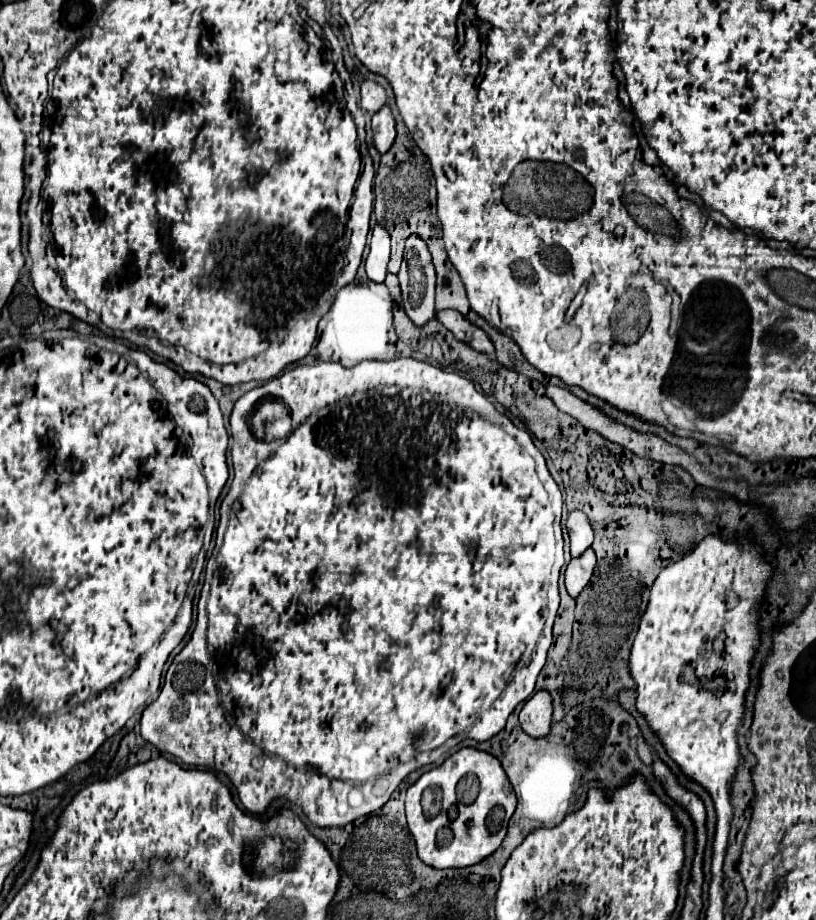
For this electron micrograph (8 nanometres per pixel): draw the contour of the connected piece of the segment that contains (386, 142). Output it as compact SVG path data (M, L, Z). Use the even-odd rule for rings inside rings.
M384 106L380 112L376 112L372 116L372 140L374 140L374 146L380 154L386 154L396 138L396 130L394 130L394 118L390 114L390 108Z

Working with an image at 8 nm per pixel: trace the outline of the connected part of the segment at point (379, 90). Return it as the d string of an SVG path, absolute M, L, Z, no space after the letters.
M366 80L366 82L362 84L360 106L362 106L366 112L374 114L374 112L380 110L384 104L386 104L386 92L384 92L384 88L378 86L376 82L368 82L368 80Z

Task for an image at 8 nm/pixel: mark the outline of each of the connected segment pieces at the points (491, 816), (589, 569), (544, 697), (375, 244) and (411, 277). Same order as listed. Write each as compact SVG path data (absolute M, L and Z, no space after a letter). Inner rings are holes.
M476 748L458 750L448 760L444 760L442 766L424 772L418 778L418 782L414 782L406 792L406 818L408 818L408 828L416 840L418 856L424 864L440 870L468 868L494 854L506 836L508 820L514 814L514 808L516 808L516 794L508 784L508 778L500 762L492 754L480 752ZM466 774L474 774L480 782L480 792L472 804L462 804L456 796L456 786ZM428 786L440 786L444 792L442 812L434 820L426 820L420 808L422 790ZM444 828L448 828L452 836L440 836L438 832Z
M588 548L580 558L570 560L570 564L566 566L566 592L572 598L576 598L586 588L586 584L592 578L594 566L596 566L596 556L592 548Z
M546 690L536 692L520 710L520 726L528 736L546 736L552 722L552 698Z
M376 226L370 240L370 254L364 262L366 276L372 282L384 282L388 256L390 256L390 236L382 226Z
M418 236L406 240L404 260L398 272L402 306L412 324L422 328L430 318L434 318L434 282L436 272L432 266L426 242Z

